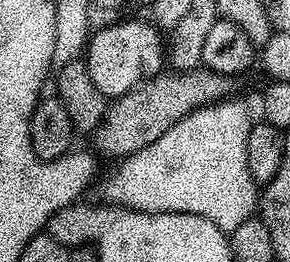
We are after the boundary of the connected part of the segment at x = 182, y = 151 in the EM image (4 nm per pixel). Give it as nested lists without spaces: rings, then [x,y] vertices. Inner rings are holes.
[[[235,101],[202,106],[177,120],[153,144],[128,154],[103,183],[98,183],[100,199],[124,210],[196,214],[230,236],[257,210],[257,184],[245,164],[245,140],[249,140],[253,117],[245,103]]]

